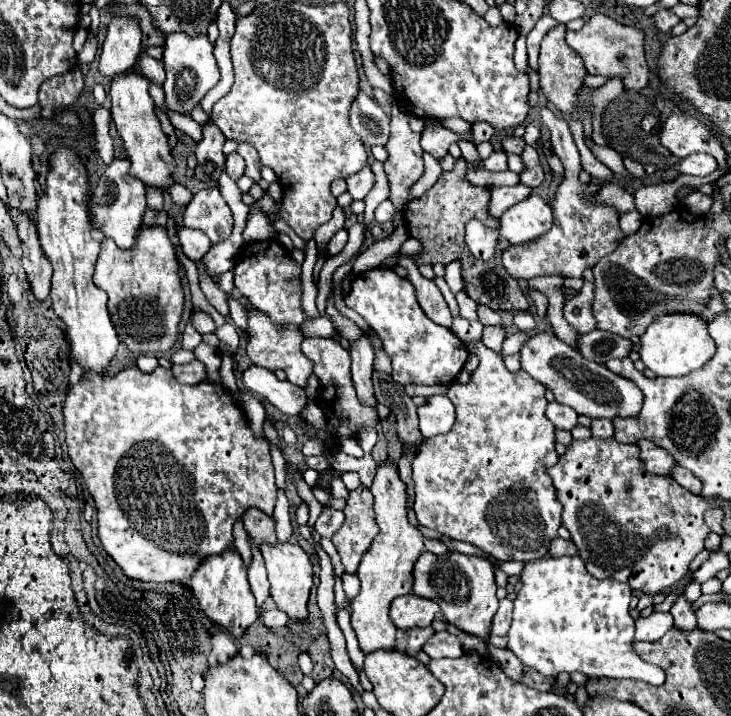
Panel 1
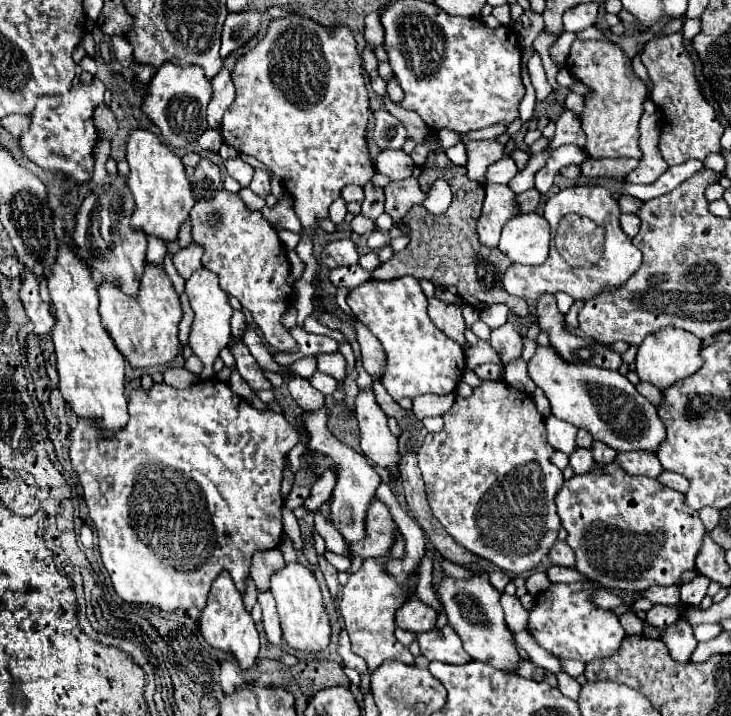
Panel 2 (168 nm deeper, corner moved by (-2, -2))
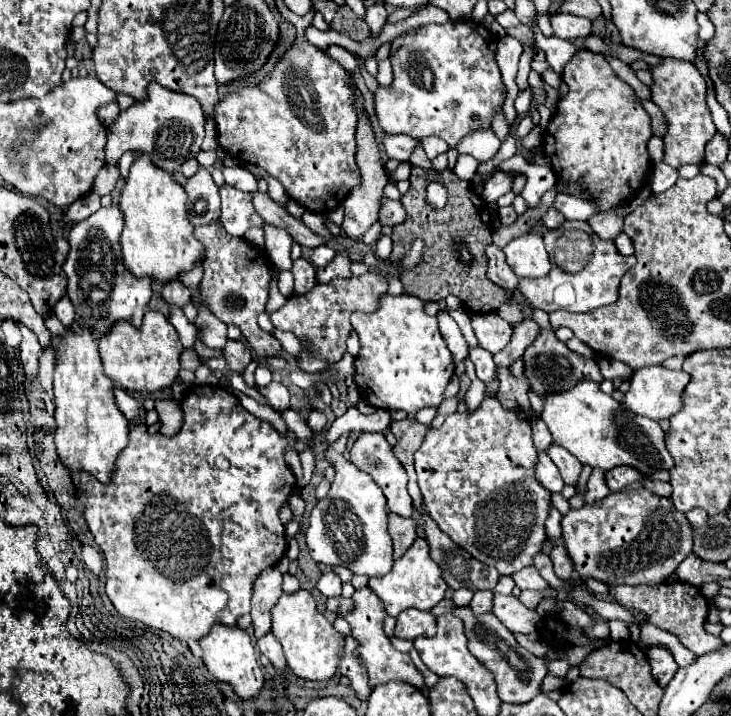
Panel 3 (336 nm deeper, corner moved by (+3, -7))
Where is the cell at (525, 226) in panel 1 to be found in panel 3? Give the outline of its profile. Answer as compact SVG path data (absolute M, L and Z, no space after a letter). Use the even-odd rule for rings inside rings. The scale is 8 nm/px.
M527 233L513 239L505 249L505 261L517 277L539 279L545 277L551 269L545 243L537 233Z

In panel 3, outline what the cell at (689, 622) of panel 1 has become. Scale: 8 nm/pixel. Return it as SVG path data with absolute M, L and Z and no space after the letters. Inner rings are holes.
M651 647L647 651L647 659L649 659L649 665L651 665L651 675L665 689L669 685L669 681L673 679L675 671L679 669L679 665L675 663L675 659L669 651L663 651L663 649L657 649L657 647Z

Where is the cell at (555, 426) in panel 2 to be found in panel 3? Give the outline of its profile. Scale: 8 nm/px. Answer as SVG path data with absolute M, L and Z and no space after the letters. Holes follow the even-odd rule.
M553 443L553 447L549 447L547 453L551 455L553 463L557 465L557 469L559 469L565 485L573 485L575 487L577 481L579 481L579 475L581 475L583 465L575 457L571 457L571 453L563 451L563 447L559 447L555 443Z

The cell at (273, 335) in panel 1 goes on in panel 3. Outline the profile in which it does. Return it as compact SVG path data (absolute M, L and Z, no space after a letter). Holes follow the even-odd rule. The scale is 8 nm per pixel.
M311 411L311 415L307 417L307 423L315 435L323 435L323 431L327 429L327 417L321 411Z

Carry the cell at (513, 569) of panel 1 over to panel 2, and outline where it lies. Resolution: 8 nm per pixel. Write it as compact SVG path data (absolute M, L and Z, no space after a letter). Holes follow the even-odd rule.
M616 460L612 464L594 464L590 472L574 474L566 480L556 494L556 510L562 526L568 530L566 542L576 554L578 572L574 568L550 566L548 578L552 582L574 582L586 576L608 590L624 592L640 592L652 586L672 586L680 582L680 576L686 570L694 568L696 554L706 534L698 512L684 504L684 494L660 484L656 478L630 476Z

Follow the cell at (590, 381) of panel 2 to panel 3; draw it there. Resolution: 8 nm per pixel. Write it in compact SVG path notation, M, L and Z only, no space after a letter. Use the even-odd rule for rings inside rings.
M583 379L583 383L571 391L545 397L541 419L547 423L553 443L567 449L583 465L605 471L619 465L629 465L641 475L651 475L659 469L669 471L673 467L673 457L665 447L665 433L659 423L631 415L631 411L623 411L619 401L615 401L611 395L605 395L599 385L591 383L589 379Z

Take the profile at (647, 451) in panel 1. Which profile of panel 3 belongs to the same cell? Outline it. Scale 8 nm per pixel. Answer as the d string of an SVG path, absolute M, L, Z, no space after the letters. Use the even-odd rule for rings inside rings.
M615 467L615 469L611 469L611 471L605 473L605 483L607 483L607 487L609 487L611 493L623 491L625 487L637 483L639 479L641 479L641 475L633 467Z

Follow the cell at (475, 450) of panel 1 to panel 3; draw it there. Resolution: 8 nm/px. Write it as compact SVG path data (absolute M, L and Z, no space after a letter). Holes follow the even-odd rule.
M485 399L475 413L453 413L453 415L449 415L439 429L431 429L427 433L427 437L423 439L421 447L415 451L415 471L417 471L417 477L419 477L419 487L421 487L421 495L423 495L423 507L435 519L439 529L443 533L447 533L471 557L483 561L485 565L495 567L501 575L513 575L519 569L523 569L527 565L533 565L535 553L539 553L543 543L545 543L545 519L549 517L551 495L547 495L547 491L543 491L543 487L539 487L539 483L535 483L535 479L533 479L535 477L535 473L533 473L535 459L537 459L537 451L535 451L535 445L533 445L533 439L531 439L531 425L527 421L519 421L515 413L503 411L503 407L499 407L497 399Z

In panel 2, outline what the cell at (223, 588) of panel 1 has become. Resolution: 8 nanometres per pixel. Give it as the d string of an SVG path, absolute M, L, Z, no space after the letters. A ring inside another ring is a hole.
M222 572L214 582L212 582L212 590L208 594L208 606L204 606L202 614L200 614L200 632L206 638L206 642L214 648L220 648L224 652L230 652L242 670L248 670L256 656L258 656L258 630L254 626L254 620L250 616L250 612L246 610L244 602L242 602L242 594L238 592L238 588L234 586L234 580L230 578L228 572Z

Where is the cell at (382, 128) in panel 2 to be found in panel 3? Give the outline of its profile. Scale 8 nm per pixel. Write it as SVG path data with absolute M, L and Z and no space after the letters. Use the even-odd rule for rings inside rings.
M385 135L383 145L385 145L385 151L391 159L407 161L419 143L411 137L405 137L405 135Z

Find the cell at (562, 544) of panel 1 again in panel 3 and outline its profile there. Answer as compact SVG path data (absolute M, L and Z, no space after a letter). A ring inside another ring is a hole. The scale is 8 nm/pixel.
M555 545L555 547L549 551L549 557L551 557L553 565L555 565L555 575L557 575L559 579L565 579L565 581L567 581L567 579L573 575L573 561L571 561L571 557L567 555L565 547Z

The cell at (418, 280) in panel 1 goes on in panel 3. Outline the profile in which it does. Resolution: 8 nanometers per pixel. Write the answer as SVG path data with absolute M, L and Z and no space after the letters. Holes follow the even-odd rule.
M439 311L437 319L439 319L439 331L441 331L443 339L447 341L447 347L451 351L451 355L453 355L453 361L455 363L463 361L467 357L467 349L469 347L465 343L465 337L463 337L459 325L447 315L447 311Z

